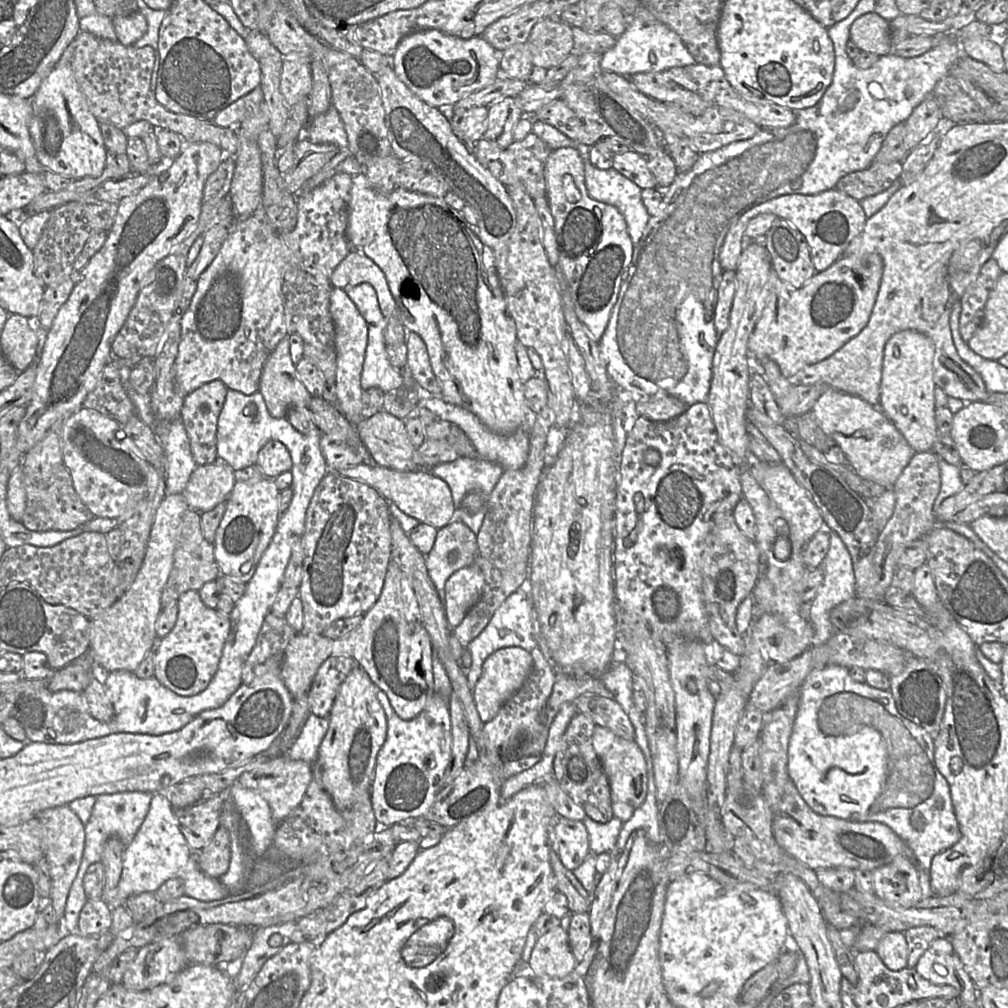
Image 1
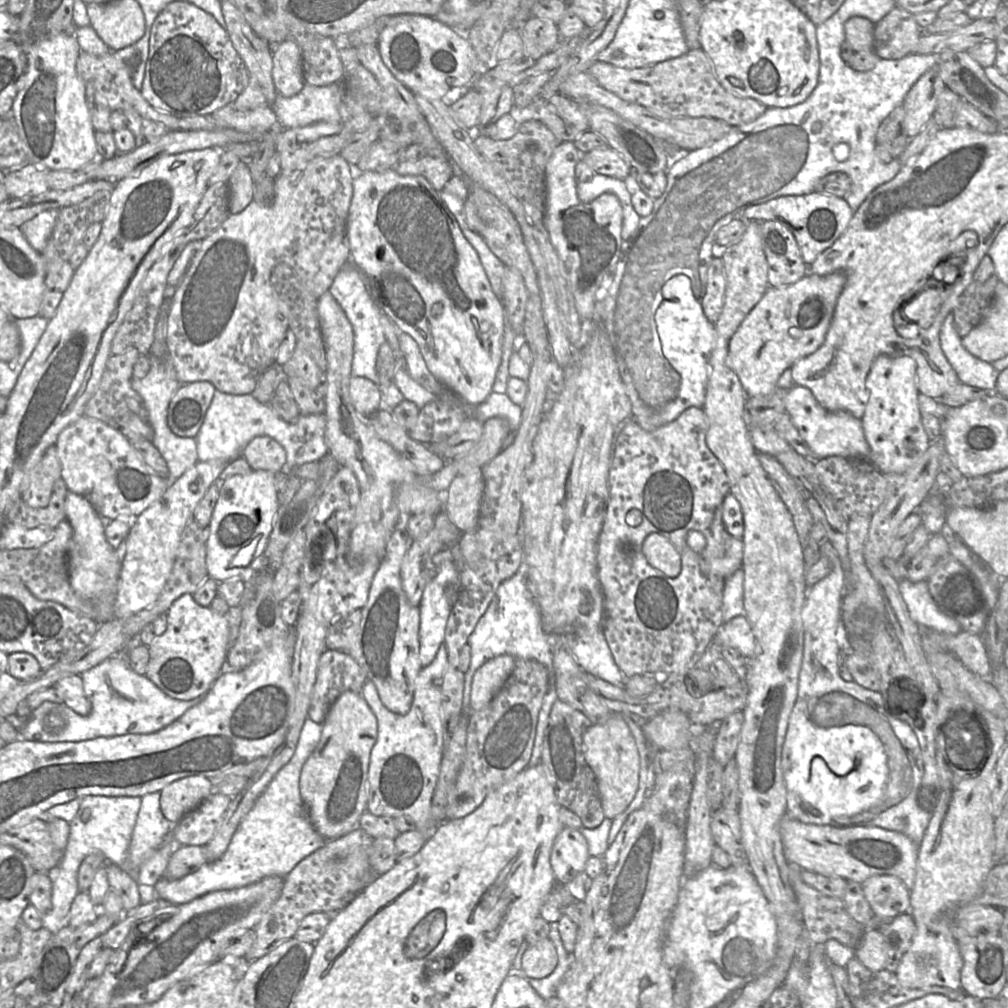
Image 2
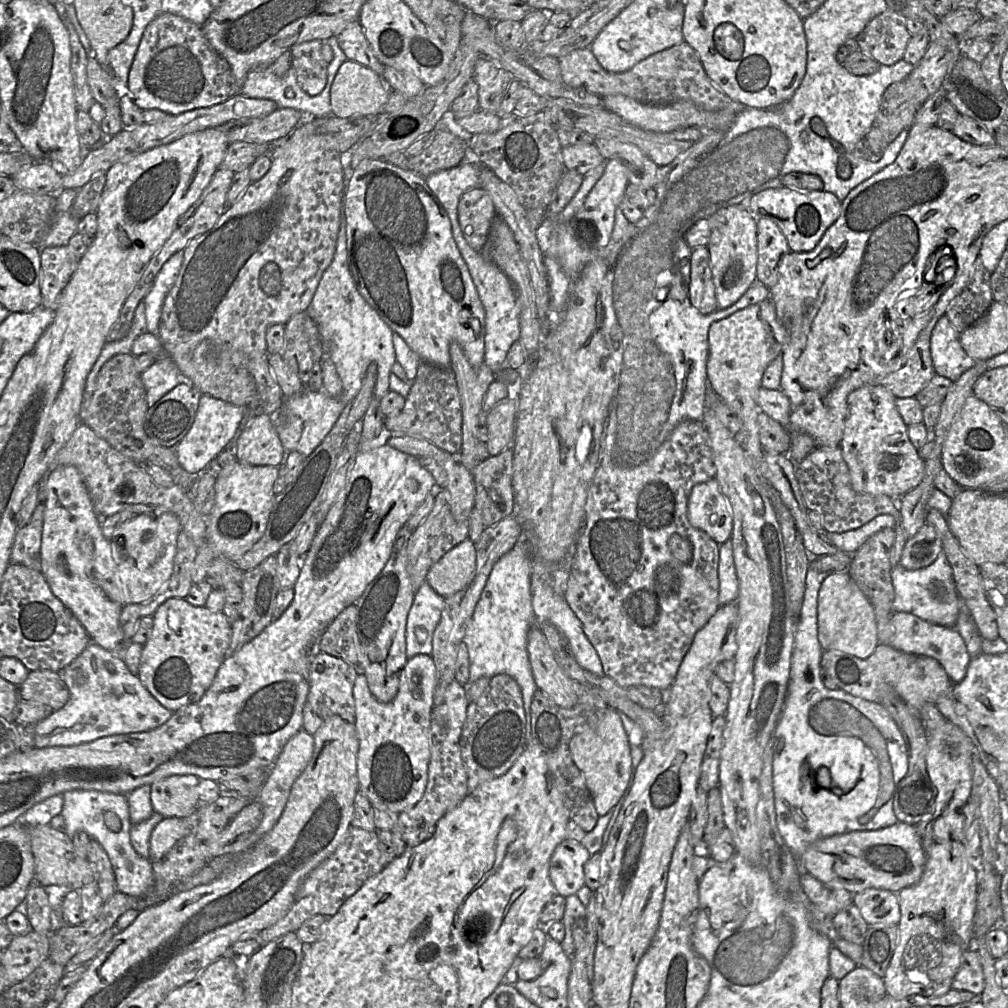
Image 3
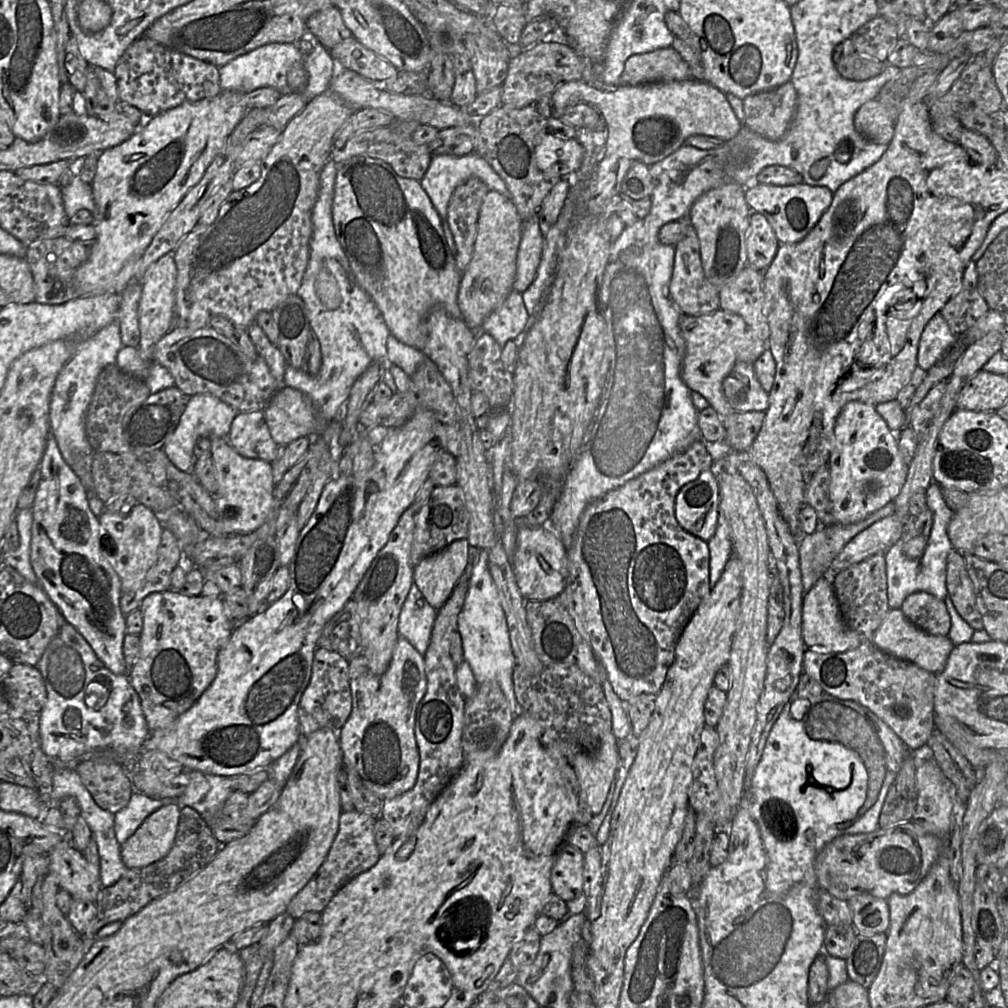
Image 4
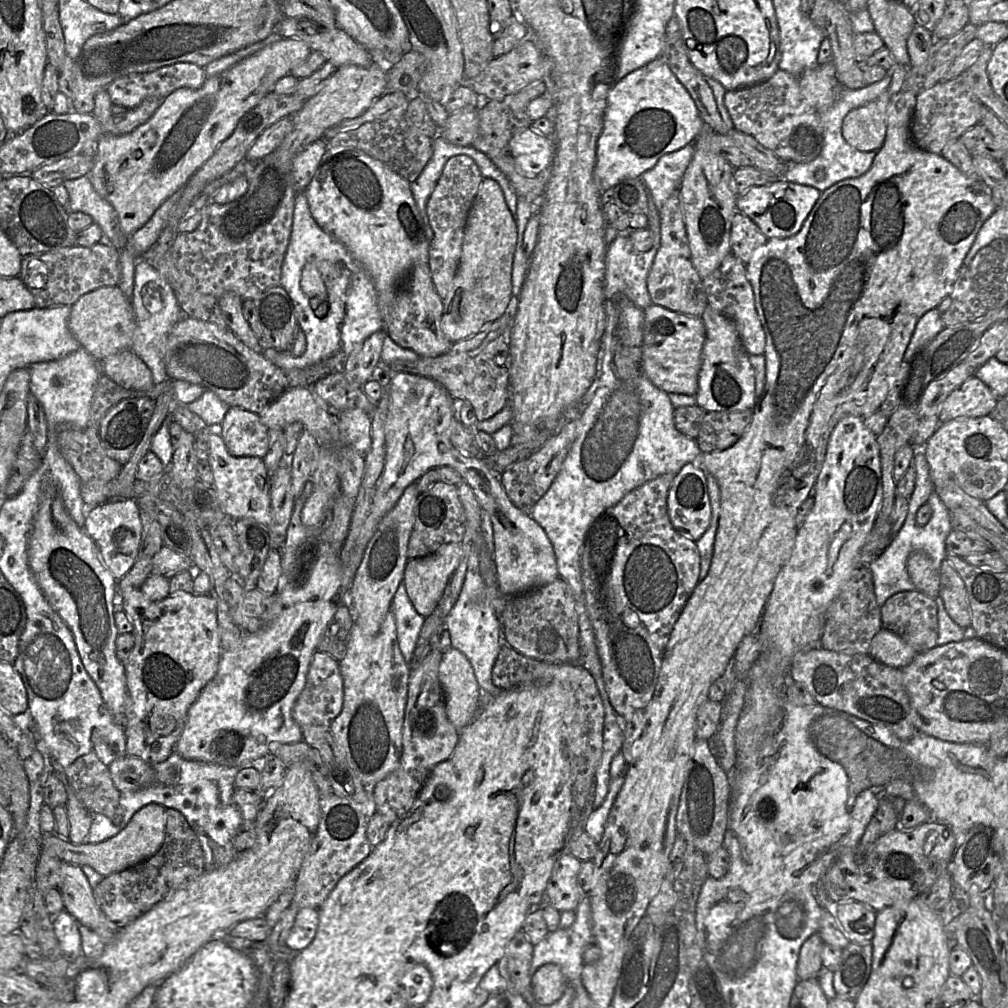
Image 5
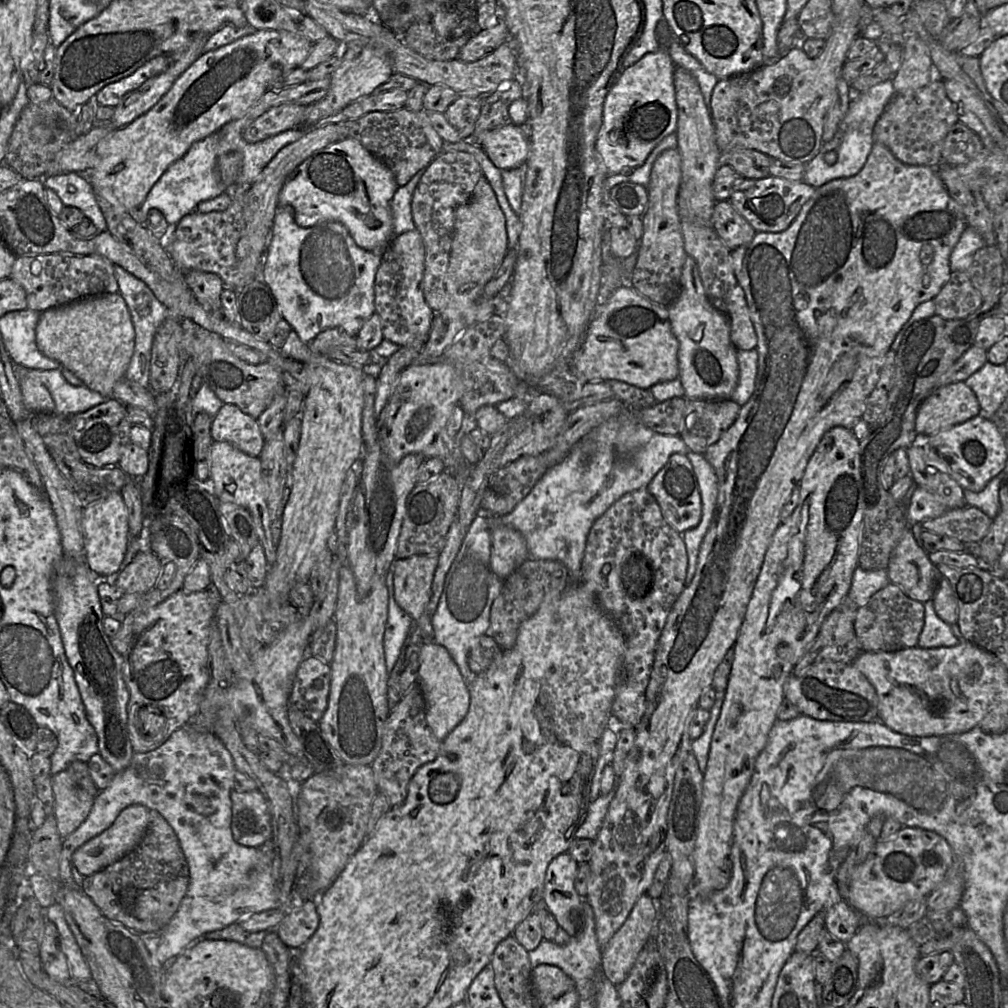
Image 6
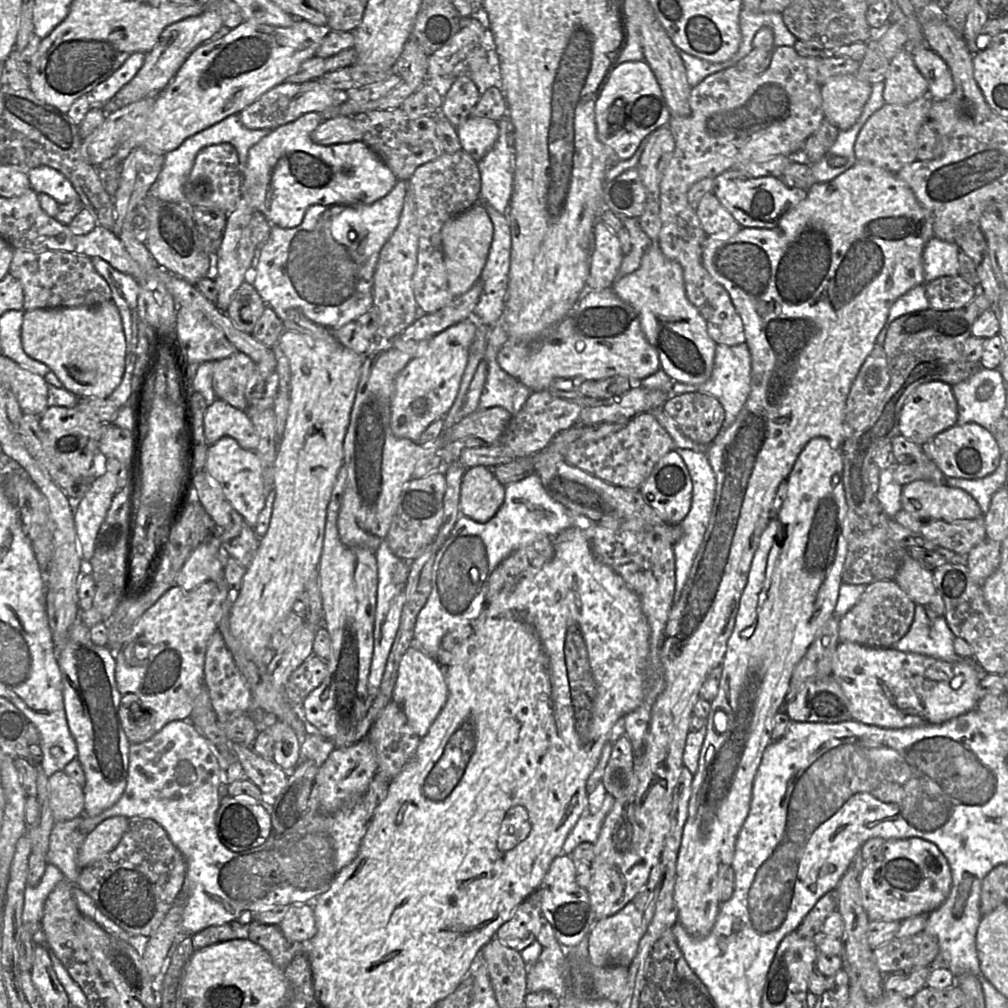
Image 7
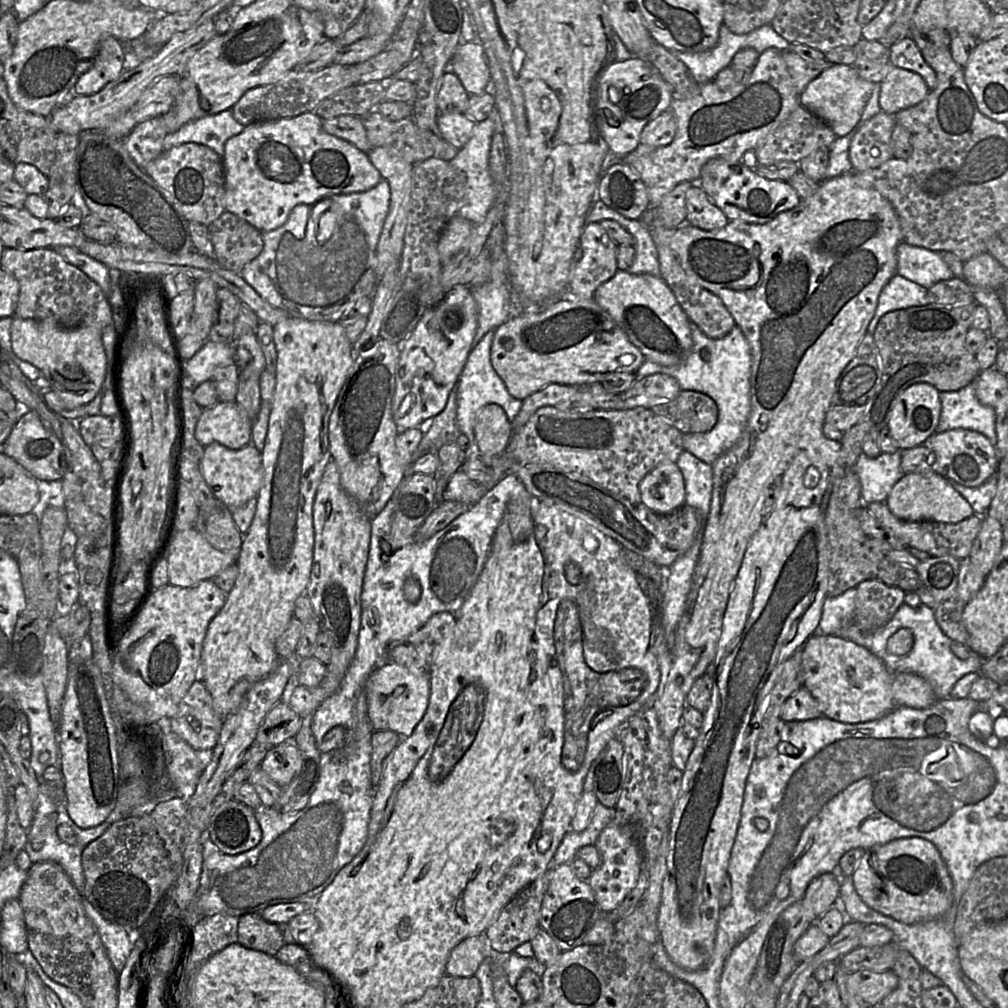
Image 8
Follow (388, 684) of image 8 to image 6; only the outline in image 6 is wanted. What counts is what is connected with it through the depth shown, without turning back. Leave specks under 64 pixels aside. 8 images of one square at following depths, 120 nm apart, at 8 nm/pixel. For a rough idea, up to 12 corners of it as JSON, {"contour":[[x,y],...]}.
{"contour":[[422,647],[418,685],[443,741],[469,711],[469,684],[449,651]]}

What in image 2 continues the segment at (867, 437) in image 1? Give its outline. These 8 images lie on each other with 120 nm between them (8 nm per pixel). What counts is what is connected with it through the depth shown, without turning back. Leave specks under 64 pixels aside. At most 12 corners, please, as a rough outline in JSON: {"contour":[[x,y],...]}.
{"contour":[[789,388],[785,412],[812,458],[867,459],[861,420]]}

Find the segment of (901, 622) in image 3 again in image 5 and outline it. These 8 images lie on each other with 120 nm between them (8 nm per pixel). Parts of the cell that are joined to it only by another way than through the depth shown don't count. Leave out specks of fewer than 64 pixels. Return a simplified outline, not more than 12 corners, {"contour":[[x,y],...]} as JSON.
{"contour":[[882,629],[868,654],[904,668],[918,653],[895,633]]}

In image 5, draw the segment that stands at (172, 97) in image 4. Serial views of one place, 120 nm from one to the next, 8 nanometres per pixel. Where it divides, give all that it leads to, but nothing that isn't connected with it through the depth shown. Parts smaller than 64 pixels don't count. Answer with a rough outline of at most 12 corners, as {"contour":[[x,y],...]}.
{"contour":[[180,62],[131,73],[106,88],[128,109],[166,99],[179,88],[200,88],[204,67]]}

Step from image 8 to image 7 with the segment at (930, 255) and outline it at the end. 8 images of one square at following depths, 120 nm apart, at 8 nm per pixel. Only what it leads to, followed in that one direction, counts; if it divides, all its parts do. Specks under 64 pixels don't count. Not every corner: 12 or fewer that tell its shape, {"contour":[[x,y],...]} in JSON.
{"contour":[[932,238],[923,251],[925,282],[959,274],[957,243]]}

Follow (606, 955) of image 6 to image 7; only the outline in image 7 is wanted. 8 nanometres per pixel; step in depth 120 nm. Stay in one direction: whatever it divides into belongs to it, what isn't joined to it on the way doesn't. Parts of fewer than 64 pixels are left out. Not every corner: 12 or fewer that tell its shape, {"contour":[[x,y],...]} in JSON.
{"contour":[[632,902],[595,920],[589,962],[629,967],[645,933]]}

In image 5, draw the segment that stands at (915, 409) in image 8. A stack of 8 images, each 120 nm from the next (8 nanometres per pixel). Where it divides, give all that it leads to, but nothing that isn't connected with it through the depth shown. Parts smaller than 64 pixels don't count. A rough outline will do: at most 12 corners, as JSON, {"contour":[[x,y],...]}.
{"contour":[[972,375],[945,399],[940,422],[990,415],[998,399]]}

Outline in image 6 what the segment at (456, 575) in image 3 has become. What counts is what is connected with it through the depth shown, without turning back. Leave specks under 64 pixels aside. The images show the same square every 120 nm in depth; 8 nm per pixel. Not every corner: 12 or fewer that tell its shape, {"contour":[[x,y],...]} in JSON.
{"contour":[[439,554],[396,559],[394,596],[418,620],[432,596]]}

